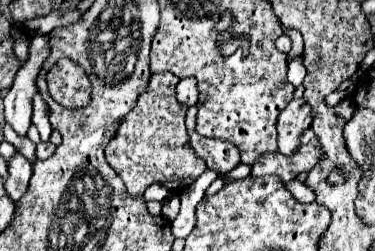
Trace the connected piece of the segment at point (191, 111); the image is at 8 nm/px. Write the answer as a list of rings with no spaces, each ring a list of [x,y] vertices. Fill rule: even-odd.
[[[194,105],[189,107],[186,112],[186,128],[194,152],[208,164],[208,168],[218,170],[220,174],[236,168],[240,164],[238,148],[224,140],[212,140],[212,138],[200,136],[195,130],[197,111],[197,107]]]

